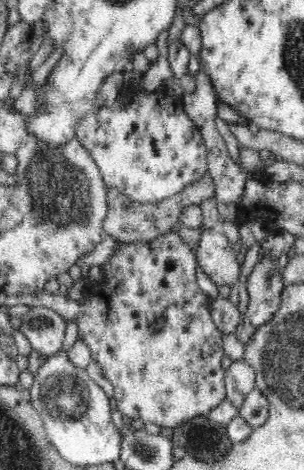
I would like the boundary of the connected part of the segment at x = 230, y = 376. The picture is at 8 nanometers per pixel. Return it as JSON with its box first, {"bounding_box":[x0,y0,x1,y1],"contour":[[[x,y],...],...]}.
{"bounding_box":[224,360,256,409],"contour":[[[244,360],[236,361],[225,370],[224,380],[228,400],[240,409],[246,395],[256,386],[255,370]]]}

